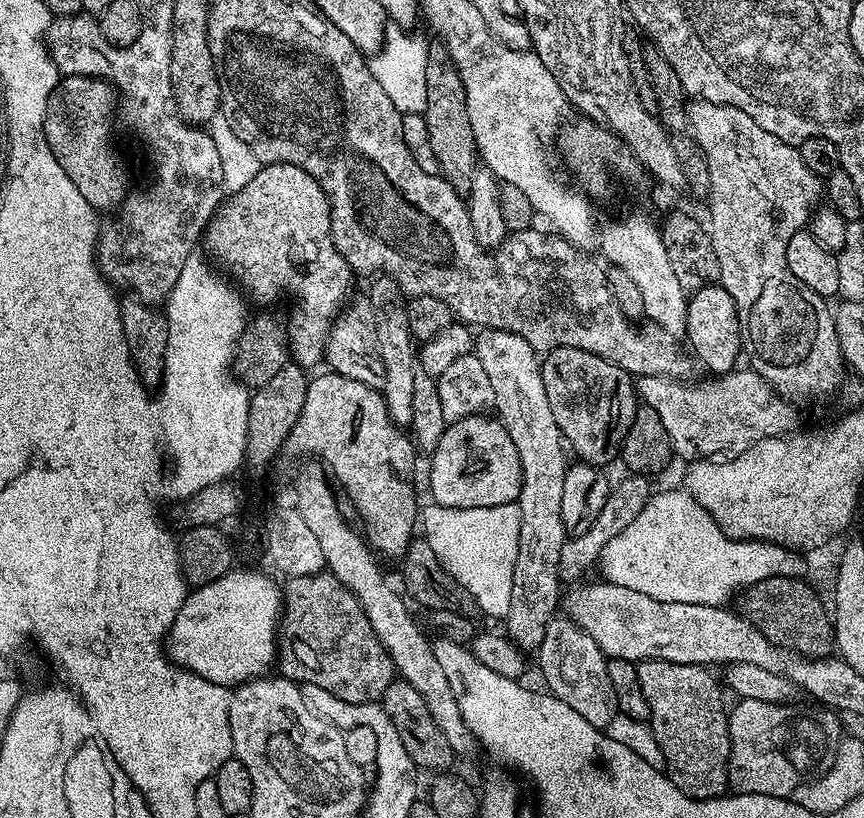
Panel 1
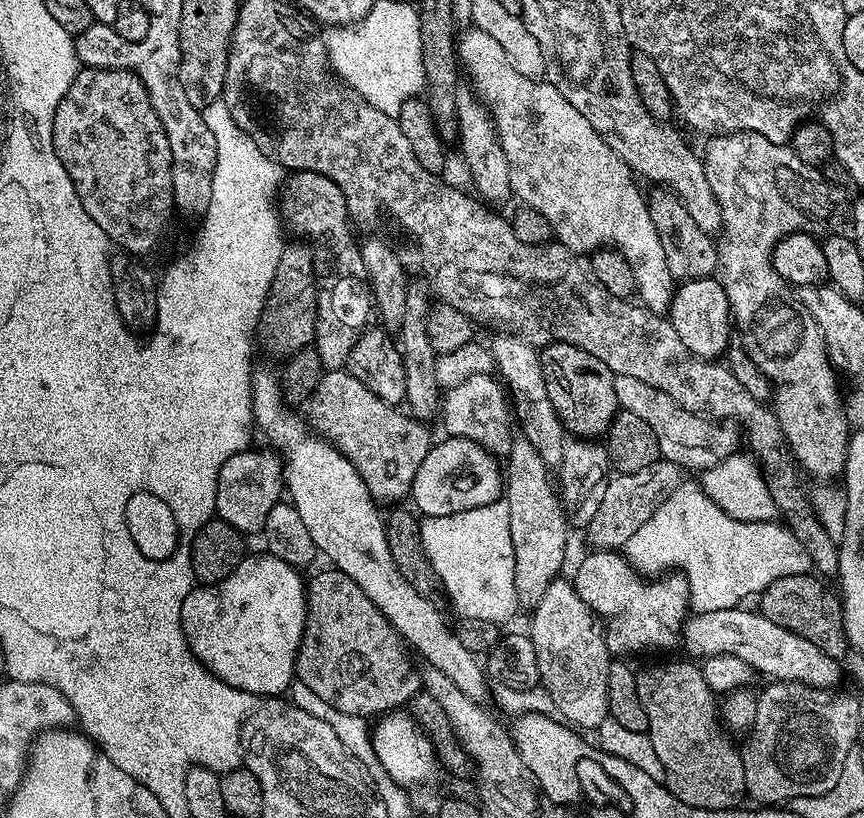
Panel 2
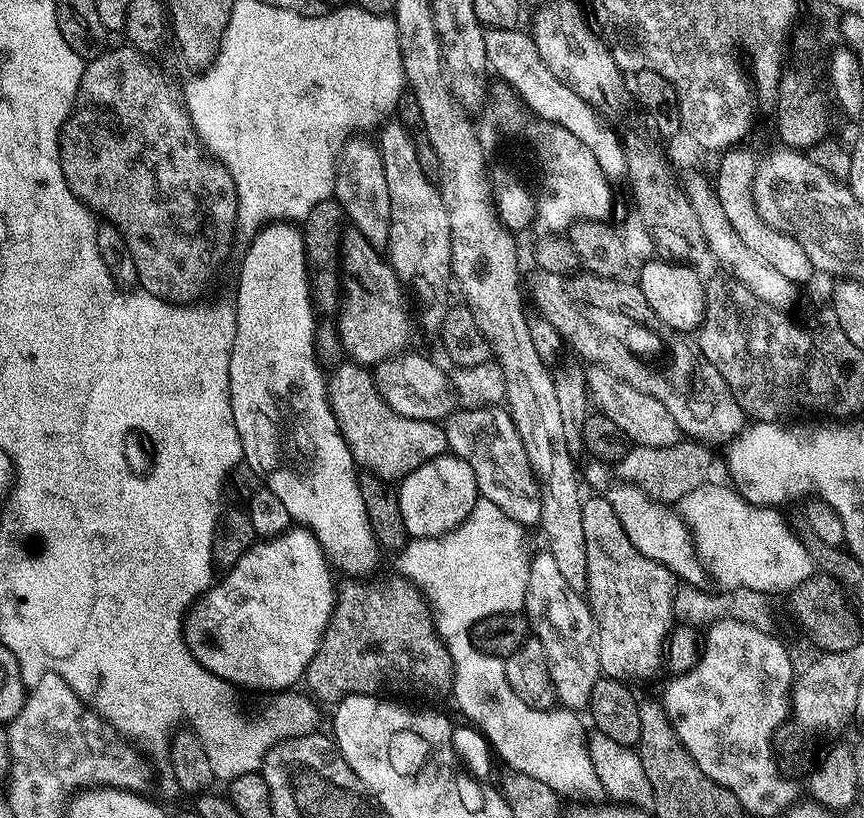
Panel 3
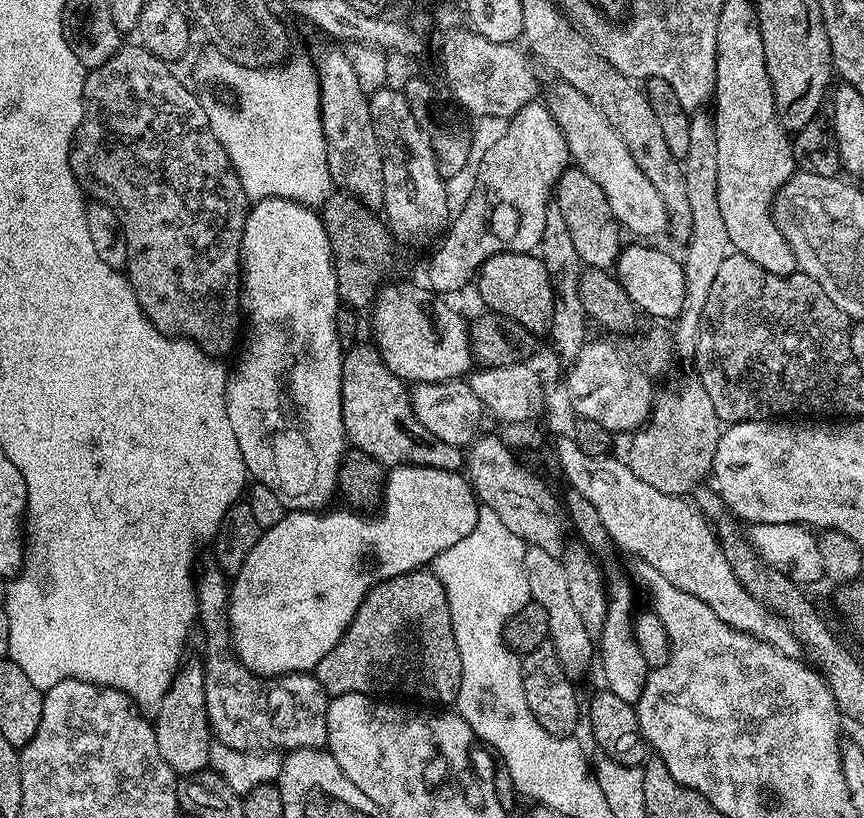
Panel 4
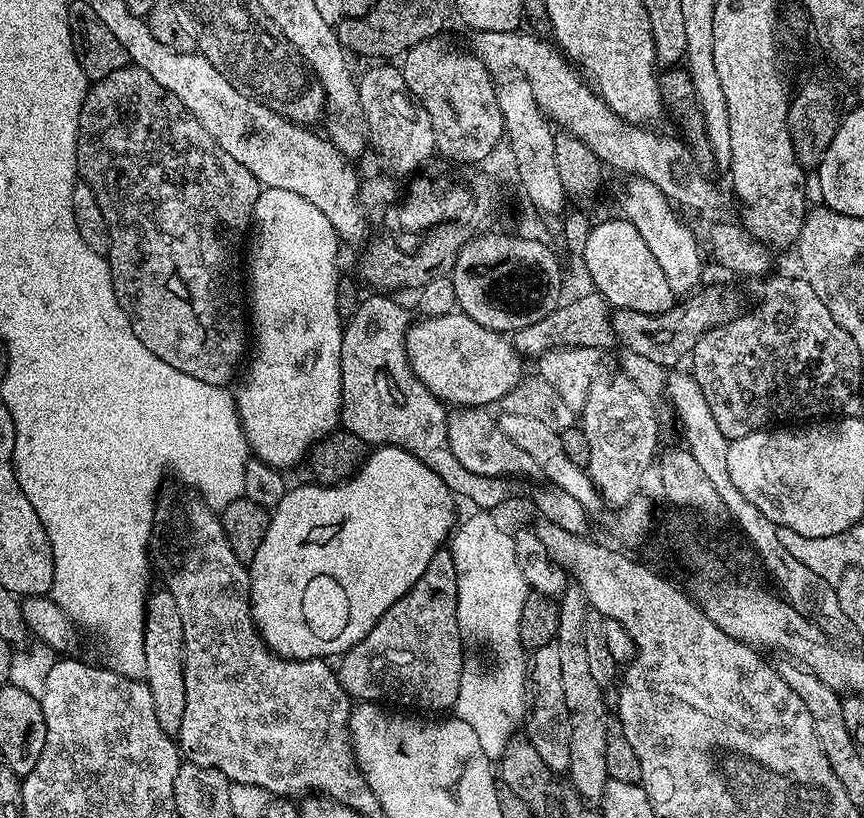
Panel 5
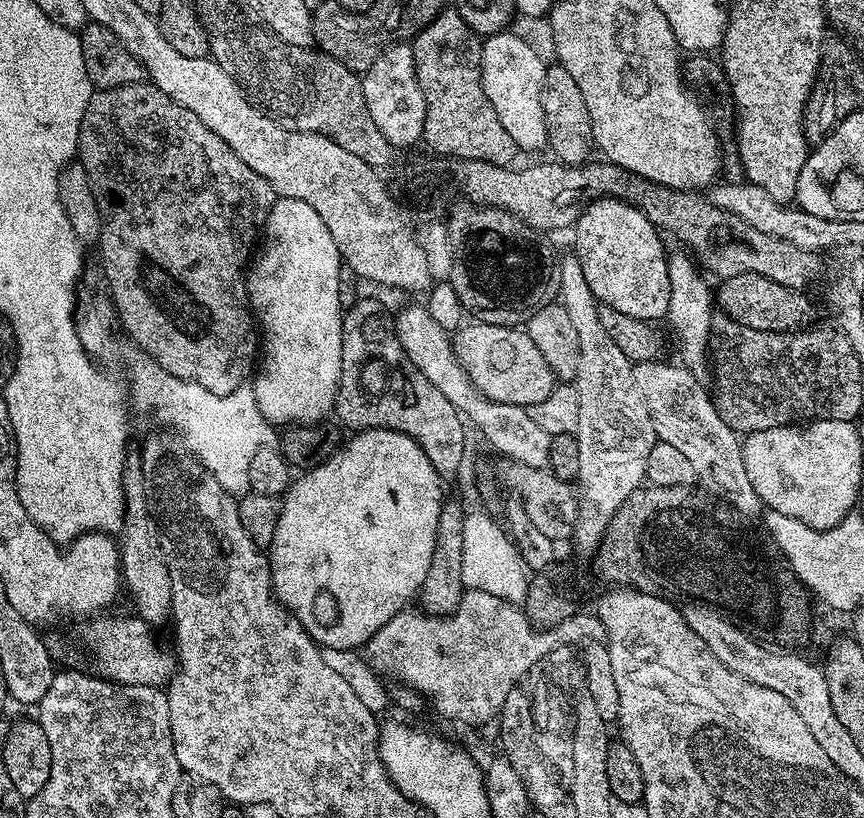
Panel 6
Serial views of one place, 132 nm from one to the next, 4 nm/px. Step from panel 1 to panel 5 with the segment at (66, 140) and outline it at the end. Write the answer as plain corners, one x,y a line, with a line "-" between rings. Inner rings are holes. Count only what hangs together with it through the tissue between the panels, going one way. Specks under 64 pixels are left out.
126,66
122,70
114,70
114,74
106,74
106,78
95,81
89,87
86,98
82,102
82,108
80,109
80,125
78,126
78,138
76,139
76,170
79,179
83,183
88,184
90,190
94,190
94,198
98,198
98,206
102,206
102,214
106,218
108,229
110,230
110,250
106,259
108,261
108,269
112,271
112,281
114,282
112,291
118,298
122,310
128,315
128,321
138,338
138,342
142,342
142,346
146,346
146,350
150,350
150,354
162,358
162,362
174,366
174,370
182,370
186,374
190,374
190,378
198,378
198,382
219,384
221,386
227,385
229,383
227,380
235,374
236,367
238,367
237,372
241,367
242,361
246,356
246,345
250,340
250,324
246,319
246,288
245,285
244,288
240,285
240,264
242,268
242,248
240,252
240,243
243,240
245,243
252,226
254,206
258,202
262,191
260,181
254,178
254,174
250,174
250,170
246,170
246,166
242,166
242,162
238,162
238,158
230,158
230,154
226,154
226,150
222,150
222,146
218,146
218,142
214,142
214,138
206,130
206,126
202,126
202,122
198,122
198,118
194,118
194,114
190,114
190,110
186,110
186,106
182,106
182,102
178,102
178,98
174,98
174,94
170,94
170,90
166,90
166,86
158,86
158,82
154,82
154,78
150,78
150,74
146,74
146,70
135,66

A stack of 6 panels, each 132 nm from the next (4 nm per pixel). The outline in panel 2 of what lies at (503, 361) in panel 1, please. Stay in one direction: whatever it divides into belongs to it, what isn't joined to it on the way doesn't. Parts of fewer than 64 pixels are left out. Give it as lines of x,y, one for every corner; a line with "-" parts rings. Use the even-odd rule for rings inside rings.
523,438
515,439
506,463
506,499
508,501
508,521
510,522
510,542
514,546
514,590
518,594
518,605
521,609
535,608
542,594
546,594
546,586
561,575
560,567
564,564
564,547
568,544
569,525
562,509
562,503
557,491
548,482
550,470
538,458
534,446

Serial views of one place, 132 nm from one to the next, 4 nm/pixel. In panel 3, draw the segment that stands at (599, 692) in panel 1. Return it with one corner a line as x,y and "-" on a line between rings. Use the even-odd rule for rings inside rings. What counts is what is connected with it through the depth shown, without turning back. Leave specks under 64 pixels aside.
540,550
537,556
535,553
531,557
523,611
528,617
531,635
542,642
542,650
546,650
550,682
556,691
557,701
569,710
587,709
594,682
598,682
602,675
596,645
596,623
588,609
587,599
573,590
566,578
562,578
554,558
546,550

